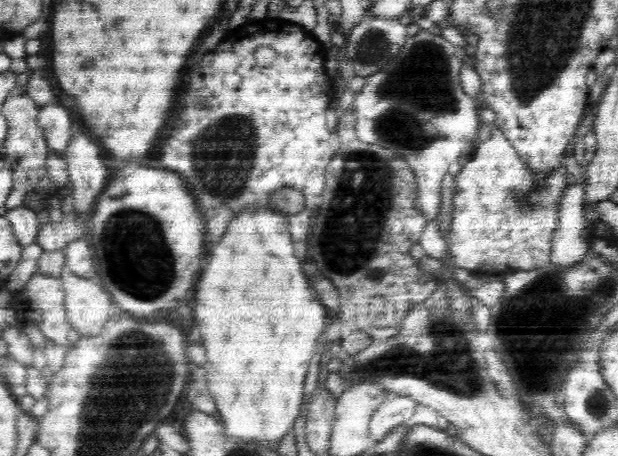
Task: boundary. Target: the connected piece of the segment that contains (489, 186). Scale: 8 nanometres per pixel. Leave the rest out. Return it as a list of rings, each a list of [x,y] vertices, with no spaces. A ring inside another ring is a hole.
[[[494,129],[492,137],[475,148],[472,156],[455,175],[452,223],[445,235],[451,255],[450,263],[454,268],[488,274],[496,271],[497,275],[504,275],[516,270],[536,269],[548,263],[552,236],[559,222],[559,201],[571,183],[570,175],[563,166],[566,152],[562,153],[562,164],[556,171],[548,173],[548,177],[539,177],[520,159],[501,130]]]

